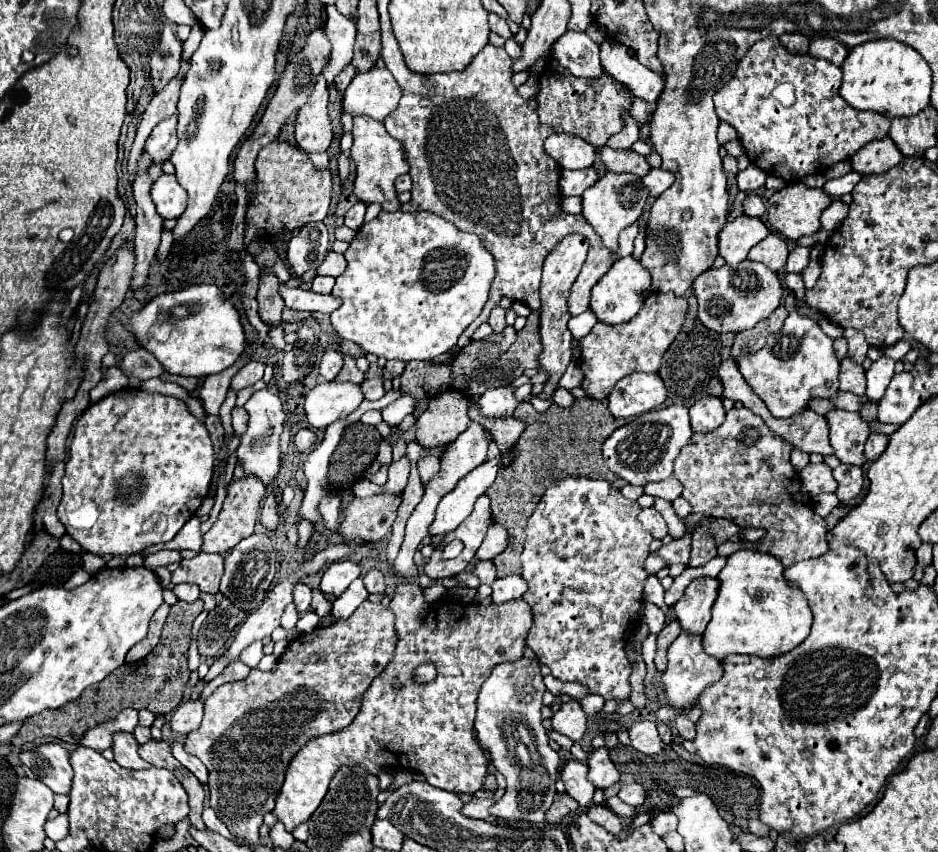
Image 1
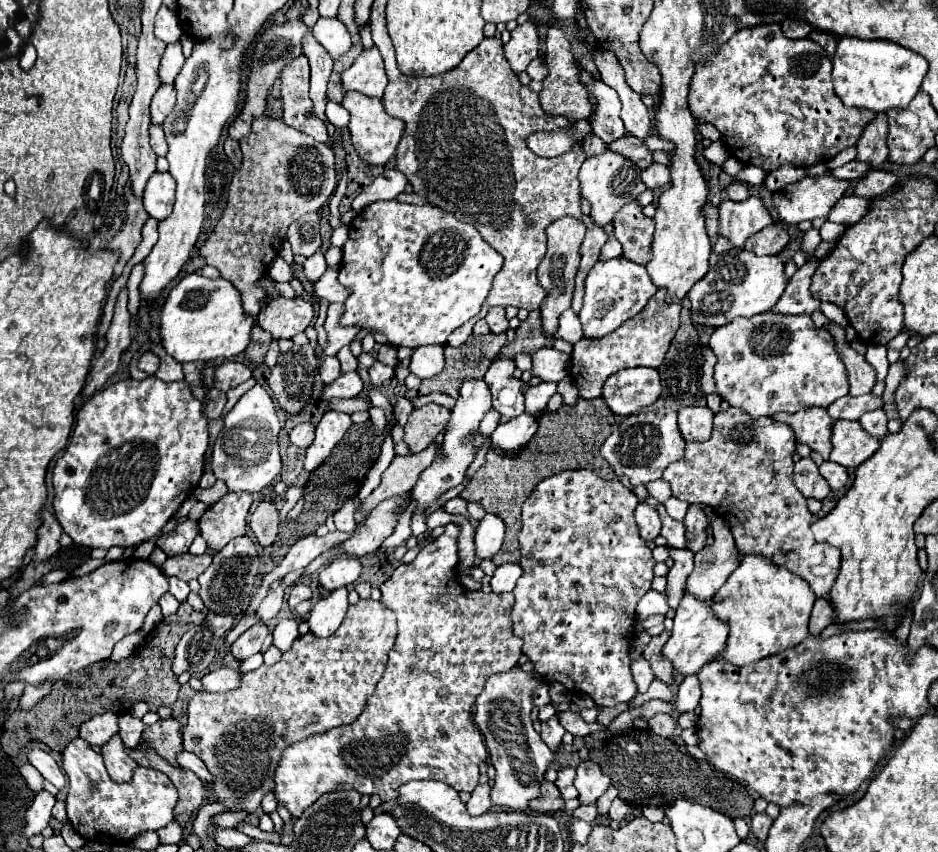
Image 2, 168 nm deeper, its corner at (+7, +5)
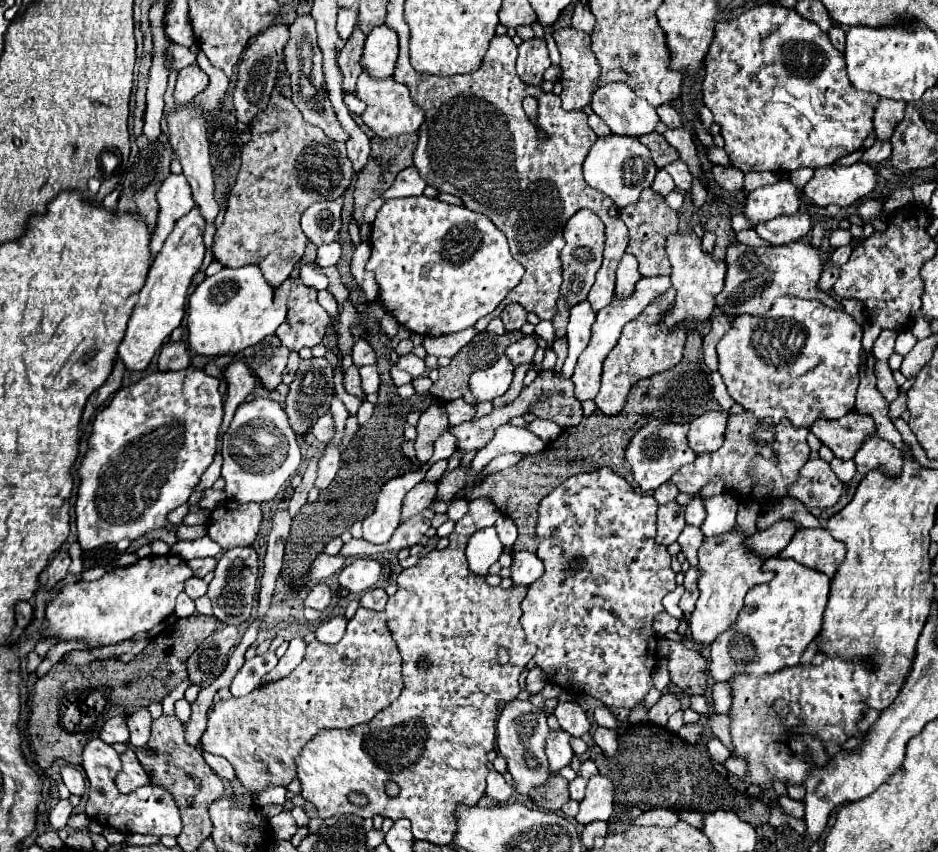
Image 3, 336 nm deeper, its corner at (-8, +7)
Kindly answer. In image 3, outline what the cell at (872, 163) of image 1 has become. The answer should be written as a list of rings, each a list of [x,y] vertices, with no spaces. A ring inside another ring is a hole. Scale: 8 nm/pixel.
[[[879,100],[873,116],[877,140],[891,140],[895,126],[903,120],[903,112],[905,104],[901,100]]]

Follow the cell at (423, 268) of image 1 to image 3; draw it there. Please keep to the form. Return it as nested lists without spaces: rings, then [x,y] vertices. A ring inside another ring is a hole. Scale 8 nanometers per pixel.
[[[427,196],[387,200],[377,212],[369,242],[371,258],[365,270],[375,274],[379,300],[383,302],[385,312],[407,330],[421,336],[443,336],[471,328],[479,318],[491,314],[505,300],[525,272],[511,256],[503,232],[487,216]]]

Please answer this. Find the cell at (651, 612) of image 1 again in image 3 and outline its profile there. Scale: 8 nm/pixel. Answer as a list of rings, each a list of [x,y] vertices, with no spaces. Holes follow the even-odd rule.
[[[663,610],[663,612],[659,612],[659,614],[655,616],[653,628],[655,628],[655,632],[657,632],[659,636],[665,636],[665,634],[675,632],[675,630],[679,628],[679,620],[673,618],[673,616],[669,616],[669,614]]]

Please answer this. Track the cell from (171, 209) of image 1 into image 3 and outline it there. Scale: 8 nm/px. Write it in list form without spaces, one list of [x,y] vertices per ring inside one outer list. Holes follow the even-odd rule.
[[[169,174],[157,192],[157,202],[159,202],[159,220],[157,230],[151,236],[151,260],[155,260],[155,256],[161,252],[175,222],[181,216],[189,214],[191,208],[195,206],[187,178],[183,174]]]

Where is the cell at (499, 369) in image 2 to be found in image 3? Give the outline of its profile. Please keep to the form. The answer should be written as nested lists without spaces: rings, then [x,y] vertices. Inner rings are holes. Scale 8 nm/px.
[[[533,334],[533,336],[525,336],[523,340],[519,340],[519,342],[515,342],[515,344],[511,344],[511,346],[507,348],[507,356],[509,356],[511,364],[517,368],[517,366],[521,366],[521,364],[533,362],[535,348],[537,348],[537,344],[535,344],[535,334]]]

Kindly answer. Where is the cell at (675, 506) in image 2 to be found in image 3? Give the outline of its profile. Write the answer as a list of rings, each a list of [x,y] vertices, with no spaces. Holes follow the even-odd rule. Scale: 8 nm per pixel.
[[[699,496],[691,498],[689,504],[685,506],[685,520],[687,520],[687,524],[693,524],[693,526],[701,526],[703,524],[705,506],[703,506],[703,500]]]

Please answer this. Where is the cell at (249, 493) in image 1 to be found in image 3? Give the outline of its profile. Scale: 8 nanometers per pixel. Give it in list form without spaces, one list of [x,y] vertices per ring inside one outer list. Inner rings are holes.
[[[225,500],[211,512],[209,538],[221,544],[223,550],[233,546],[253,544],[261,526],[259,504],[241,504],[237,500]]]

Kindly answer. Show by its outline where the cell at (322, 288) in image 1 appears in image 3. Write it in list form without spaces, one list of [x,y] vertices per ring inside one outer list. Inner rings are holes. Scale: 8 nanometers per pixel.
[[[331,242],[331,244],[323,246],[323,248],[319,248],[315,262],[317,262],[321,268],[329,268],[329,266],[335,266],[335,264],[337,264],[339,256],[341,256],[341,246],[339,246],[337,242]]]

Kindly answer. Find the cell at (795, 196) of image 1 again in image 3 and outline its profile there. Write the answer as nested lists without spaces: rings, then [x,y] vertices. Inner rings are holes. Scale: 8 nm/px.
[[[861,162],[845,168],[817,168],[815,176],[805,184],[805,198],[813,202],[813,206],[829,206],[835,204],[839,208],[853,206],[857,200],[865,198],[877,184],[875,170]]]

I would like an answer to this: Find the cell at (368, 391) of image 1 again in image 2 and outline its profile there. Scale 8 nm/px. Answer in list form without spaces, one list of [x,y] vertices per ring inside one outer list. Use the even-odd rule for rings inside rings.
[[[376,360],[370,366],[368,374],[370,374],[370,380],[372,380],[374,386],[382,386],[382,382],[386,382],[386,380],[390,380],[394,376],[394,368],[392,366],[386,366],[386,364],[382,364],[382,362]]]

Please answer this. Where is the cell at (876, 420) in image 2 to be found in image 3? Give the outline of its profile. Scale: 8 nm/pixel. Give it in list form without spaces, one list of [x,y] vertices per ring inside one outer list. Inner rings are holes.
[[[899,396],[889,404],[889,418],[897,420],[905,412],[905,408],[907,408],[907,396]]]

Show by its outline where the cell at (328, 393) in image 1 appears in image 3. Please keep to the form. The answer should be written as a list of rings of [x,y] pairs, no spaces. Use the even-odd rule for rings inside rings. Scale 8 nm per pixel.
[[[363,366],[359,370],[361,374],[361,388],[365,394],[371,394],[371,392],[377,392],[379,388],[379,372],[377,372],[377,366]]]

